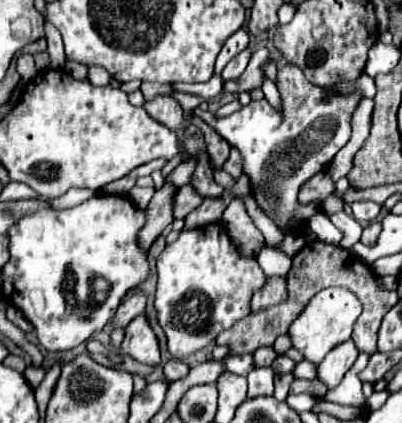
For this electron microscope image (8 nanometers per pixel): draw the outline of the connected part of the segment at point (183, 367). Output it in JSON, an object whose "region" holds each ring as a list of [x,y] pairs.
{"region":[[[169,360],[169,362],[165,364],[165,368],[163,368],[165,376],[167,376],[171,382],[185,378],[185,376],[189,374],[189,370],[191,370],[191,368],[189,368],[185,362],[181,362],[181,360]]]}

